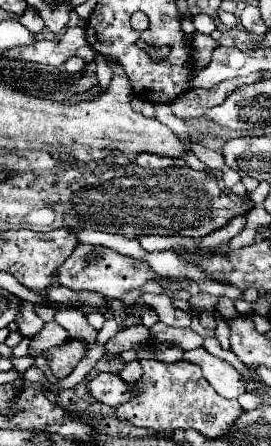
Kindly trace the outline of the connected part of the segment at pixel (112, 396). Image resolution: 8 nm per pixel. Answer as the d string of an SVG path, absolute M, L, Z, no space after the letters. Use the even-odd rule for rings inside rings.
M99 373L87 379L87 391L93 395L93 399L111 407L117 407L133 397L133 391L127 387L127 383L113 373Z

